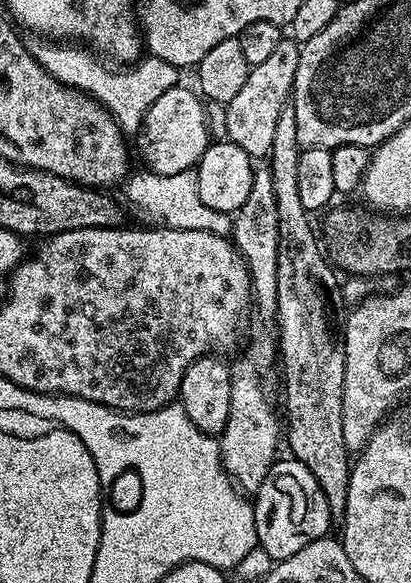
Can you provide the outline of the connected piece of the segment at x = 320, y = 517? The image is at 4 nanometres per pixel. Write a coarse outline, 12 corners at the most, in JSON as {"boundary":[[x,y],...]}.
{"boundary":[[278,459],[252,497],[260,548],[291,558],[330,531],[306,465]]}

